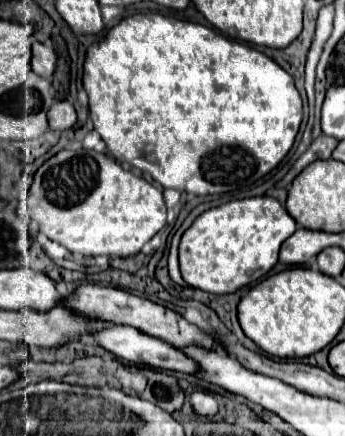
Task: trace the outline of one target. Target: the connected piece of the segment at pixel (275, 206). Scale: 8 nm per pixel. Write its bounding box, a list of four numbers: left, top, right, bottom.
[180,196,298,294]

